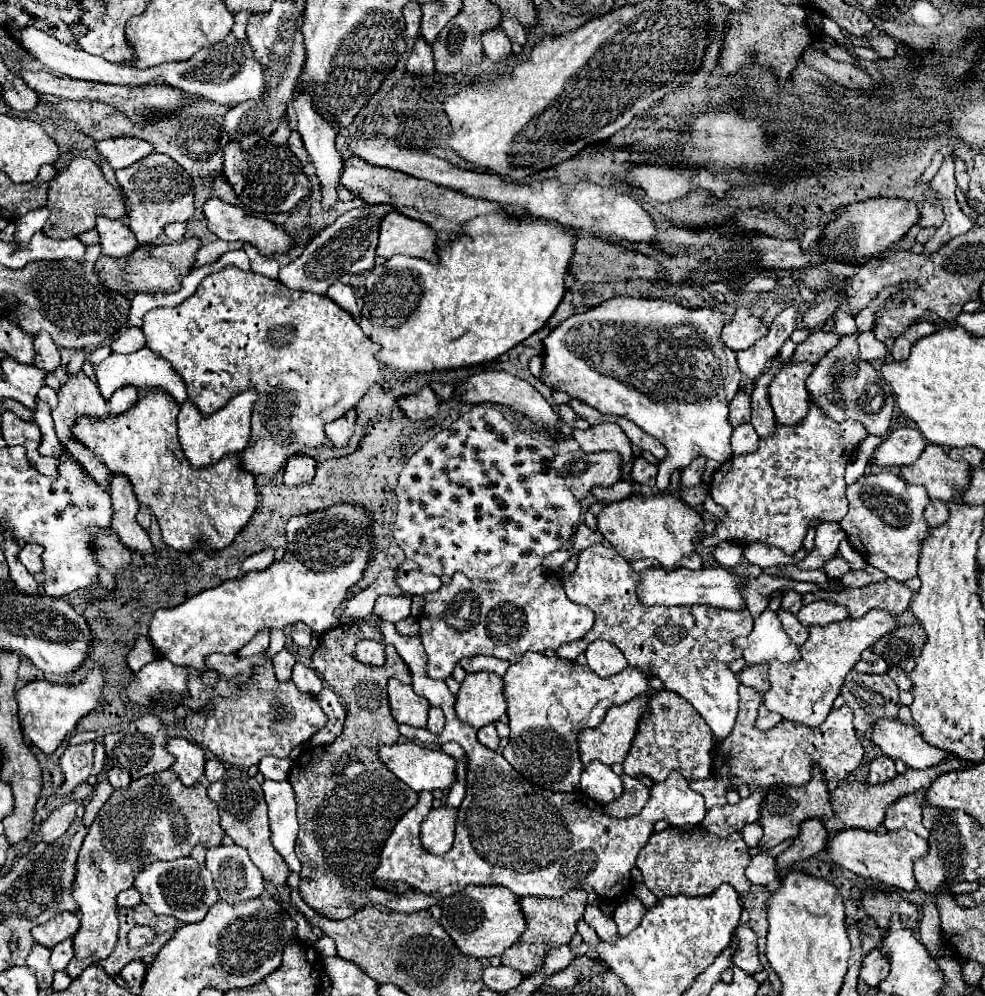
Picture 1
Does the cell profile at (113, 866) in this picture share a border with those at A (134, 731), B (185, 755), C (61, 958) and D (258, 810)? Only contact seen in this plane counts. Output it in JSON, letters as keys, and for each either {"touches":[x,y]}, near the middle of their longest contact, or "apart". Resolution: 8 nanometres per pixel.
{"A":{"touches":[141,777]},"B":{"touches":[182,780]},"C":{"touches":[73,954]},"D":{"touches":[216,809]}}

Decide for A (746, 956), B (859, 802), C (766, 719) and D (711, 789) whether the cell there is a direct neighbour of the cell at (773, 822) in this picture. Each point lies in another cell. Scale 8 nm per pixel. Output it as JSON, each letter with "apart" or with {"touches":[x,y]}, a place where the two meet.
{"A":"apart","B":{"touches":[831,807]},"C":"apart","D":{"touches":[807,781]}}

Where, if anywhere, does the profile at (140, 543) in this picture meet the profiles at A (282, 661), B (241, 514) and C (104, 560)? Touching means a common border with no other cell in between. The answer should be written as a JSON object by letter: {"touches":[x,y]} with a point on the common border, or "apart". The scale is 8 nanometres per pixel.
{"A":"apart","B":{"touches":[130,485]},"C":{"touches":[120,539]}}

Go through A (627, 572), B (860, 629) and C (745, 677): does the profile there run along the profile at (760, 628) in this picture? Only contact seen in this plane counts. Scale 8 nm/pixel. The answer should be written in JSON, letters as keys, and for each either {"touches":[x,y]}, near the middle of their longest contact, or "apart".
{"A":{"touches":[751,627]},"B":{"touches":[789,661]},"C":{"touches":[757,663]}}

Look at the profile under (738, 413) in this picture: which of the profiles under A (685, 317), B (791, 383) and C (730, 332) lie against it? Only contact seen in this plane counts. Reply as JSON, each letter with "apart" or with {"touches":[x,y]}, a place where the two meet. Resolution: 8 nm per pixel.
{"A":{"touches":[728,410]},"B":"apart","C":"apart"}

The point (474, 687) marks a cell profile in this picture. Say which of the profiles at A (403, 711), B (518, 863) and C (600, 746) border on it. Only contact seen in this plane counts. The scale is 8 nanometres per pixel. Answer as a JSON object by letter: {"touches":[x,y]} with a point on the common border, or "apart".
{"A":"apart","B":{"touches":[460,718]},"C":"apart"}

